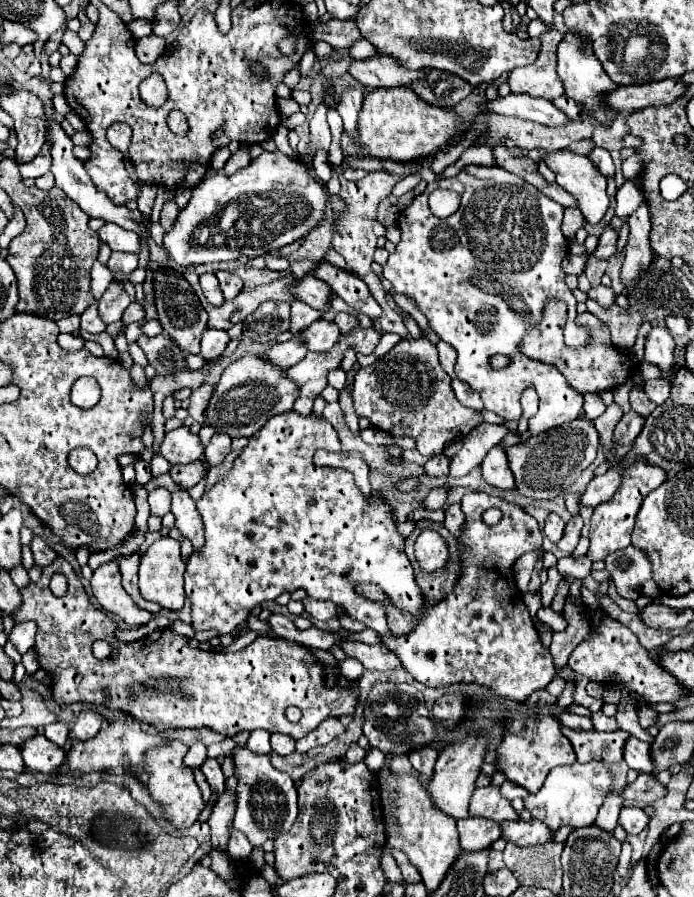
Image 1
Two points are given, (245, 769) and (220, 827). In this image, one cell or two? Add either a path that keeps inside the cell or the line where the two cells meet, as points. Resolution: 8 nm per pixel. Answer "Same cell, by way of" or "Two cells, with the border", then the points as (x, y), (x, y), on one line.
Two cells, with the border (234, 827), (233, 822), (234, 813), (236, 812), (237, 807), (238, 786), (238, 776), (235, 775)

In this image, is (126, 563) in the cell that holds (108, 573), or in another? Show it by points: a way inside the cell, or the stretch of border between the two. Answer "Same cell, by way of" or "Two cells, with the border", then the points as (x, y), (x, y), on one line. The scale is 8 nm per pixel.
Two cells, with the border (118, 559), (123, 588), (139, 608), (148, 610), (154, 616)

